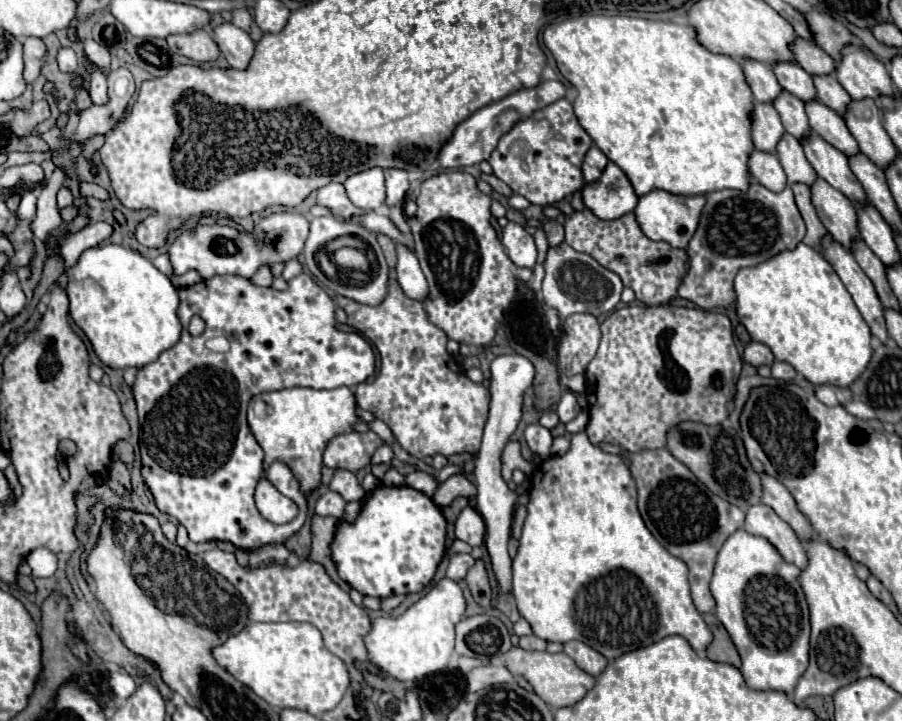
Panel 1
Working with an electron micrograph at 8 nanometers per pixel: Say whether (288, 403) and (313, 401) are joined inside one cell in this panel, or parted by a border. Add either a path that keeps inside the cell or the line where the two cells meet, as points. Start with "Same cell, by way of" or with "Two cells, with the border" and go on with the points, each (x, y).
Same cell, by way of (303, 392)

